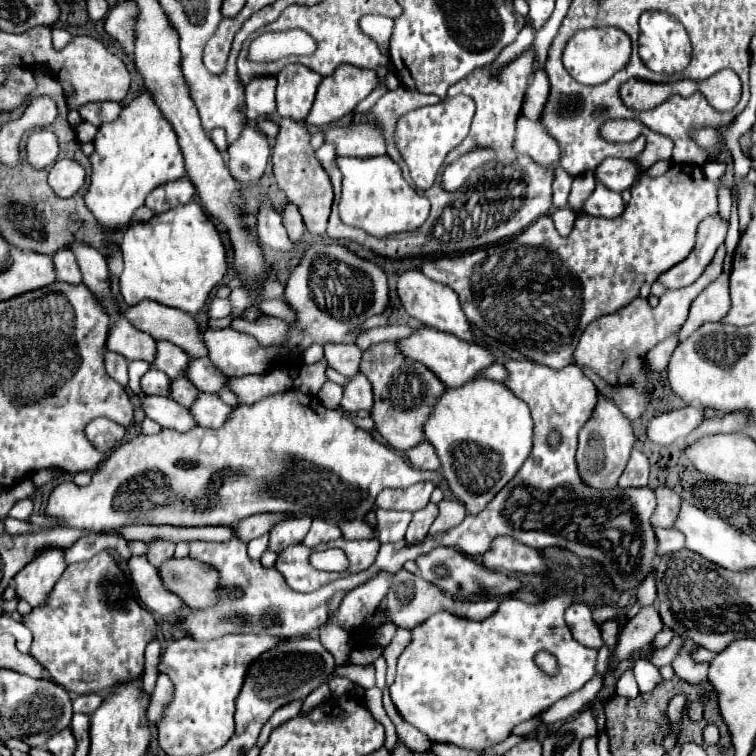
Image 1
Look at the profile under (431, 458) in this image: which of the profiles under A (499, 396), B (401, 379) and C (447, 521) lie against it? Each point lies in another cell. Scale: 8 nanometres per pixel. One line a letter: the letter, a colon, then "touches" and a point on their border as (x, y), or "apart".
A: touches (436, 452)
B: touches (414, 446)
C: apart

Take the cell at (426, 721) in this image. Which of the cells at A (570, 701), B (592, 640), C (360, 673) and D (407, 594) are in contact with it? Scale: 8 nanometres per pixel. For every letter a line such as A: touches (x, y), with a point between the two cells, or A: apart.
A: touches (566, 696)
B: touches (572, 633)
C: apart
D: touches (458, 616)

